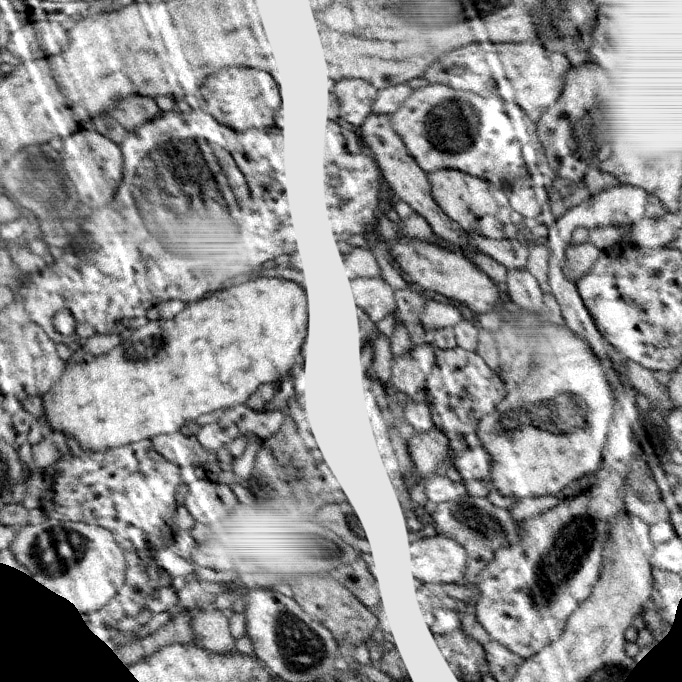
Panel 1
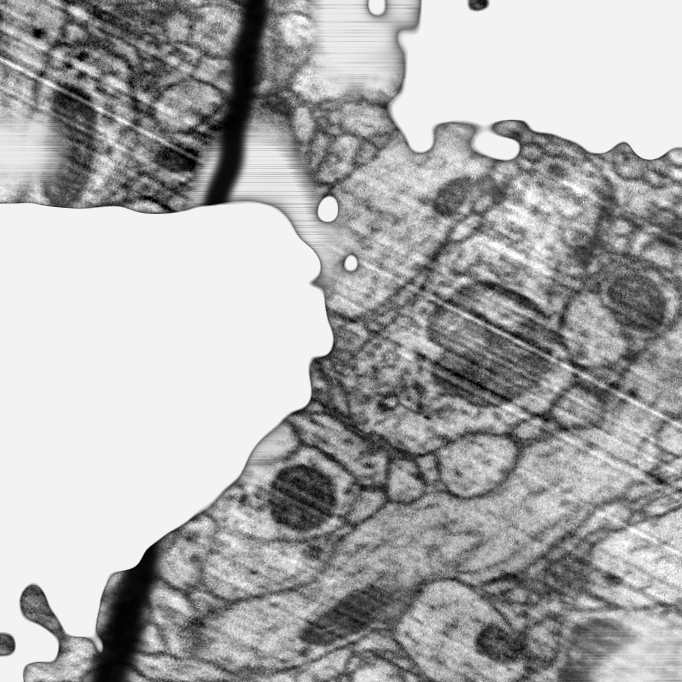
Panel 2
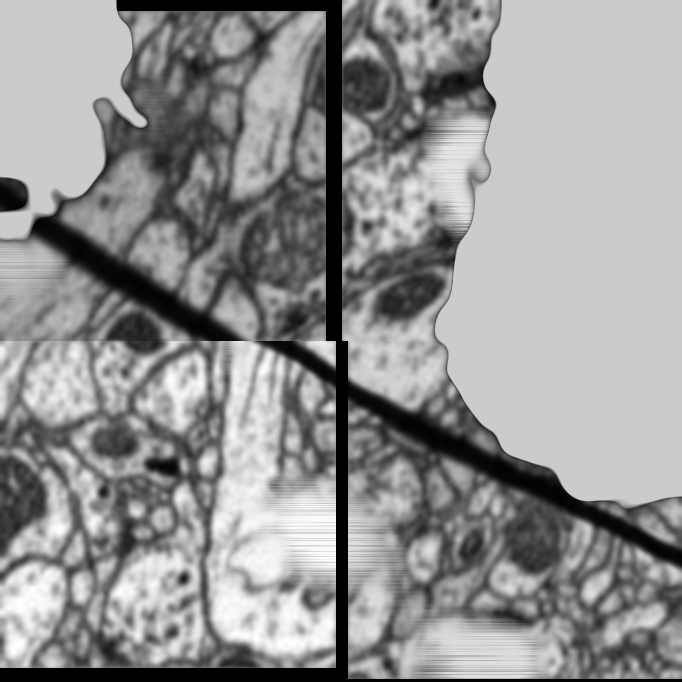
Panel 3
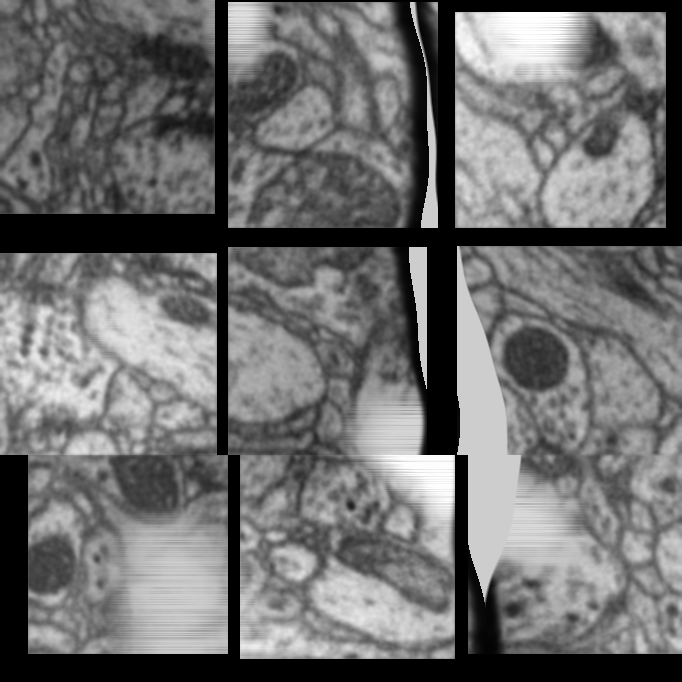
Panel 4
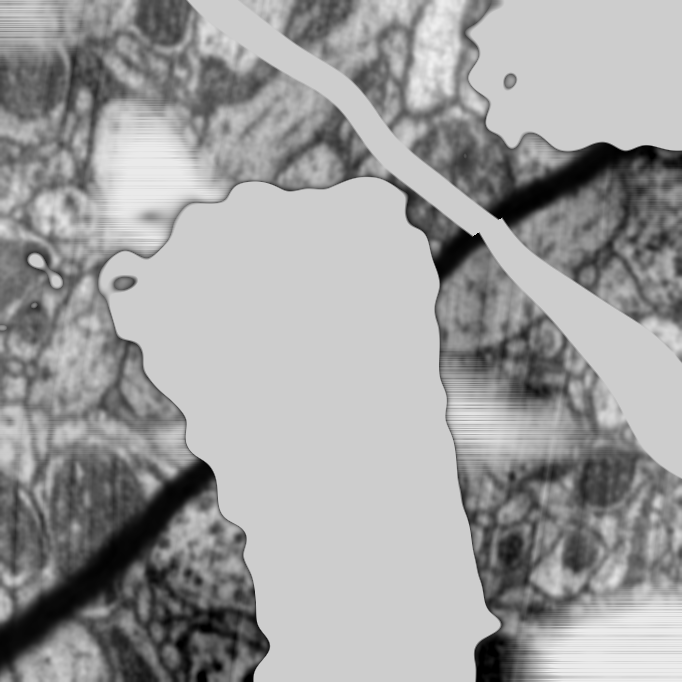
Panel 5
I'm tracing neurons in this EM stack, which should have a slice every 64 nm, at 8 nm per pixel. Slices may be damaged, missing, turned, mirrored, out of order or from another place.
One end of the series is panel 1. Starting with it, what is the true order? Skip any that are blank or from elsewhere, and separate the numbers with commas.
1, 2, 4, 5, 3

